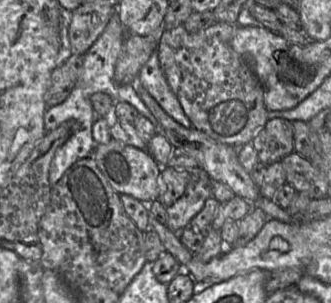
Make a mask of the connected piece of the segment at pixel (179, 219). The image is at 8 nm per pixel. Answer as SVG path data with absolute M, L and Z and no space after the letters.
M186 169L192 172L184 194L167 207L166 226L173 232L189 227L190 221L202 210L205 201L212 197L211 178L203 169Z

